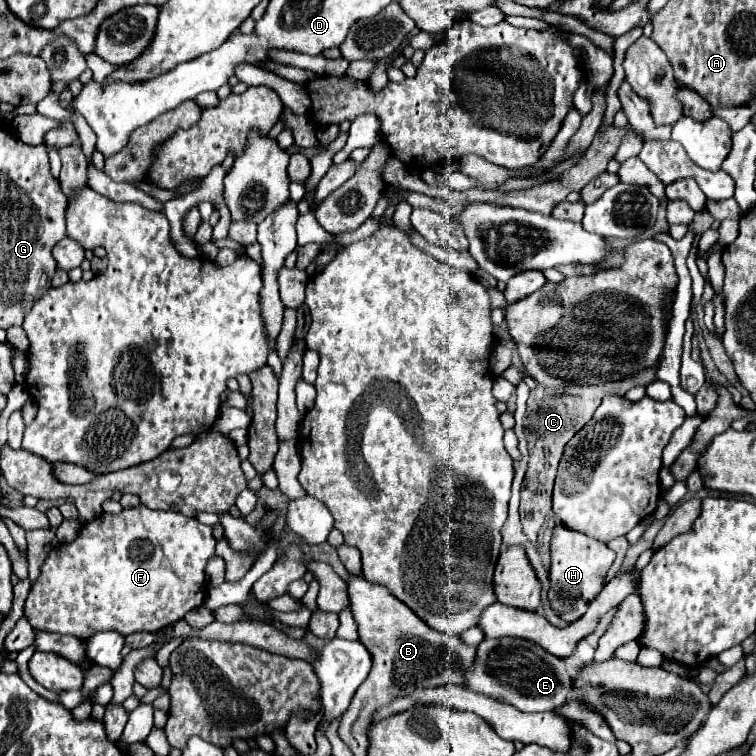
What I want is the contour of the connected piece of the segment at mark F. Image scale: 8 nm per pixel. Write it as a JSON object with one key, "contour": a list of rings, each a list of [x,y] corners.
{"contour":[[[138,505],[124,509],[120,515],[102,513],[90,525],[84,525],[80,535],[66,545],[56,545],[44,565],[38,581],[32,585],[24,611],[34,629],[68,633],[80,639],[92,631],[118,631],[130,635],[136,631],[158,631],[168,627],[196,607],[206,597],[206,563],[214,555],[216,539],[212,527],[202,525],[198,519],[174,513],[148,509]]]}

